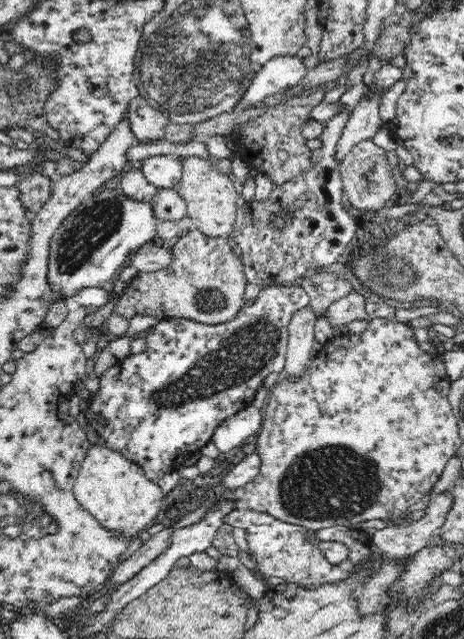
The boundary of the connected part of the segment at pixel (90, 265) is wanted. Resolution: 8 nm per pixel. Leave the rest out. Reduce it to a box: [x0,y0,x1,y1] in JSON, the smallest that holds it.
[47,189,158,300]

